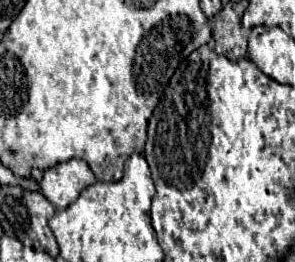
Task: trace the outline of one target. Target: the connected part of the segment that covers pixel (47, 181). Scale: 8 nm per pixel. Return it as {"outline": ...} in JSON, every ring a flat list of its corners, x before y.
{"outline":[[70,159,52,169,46,169,40,187,44,197,56,209,66,209,78,199,82,189,86,189,92,183,96,183,96,177,90,171,88,163,82,159]]}

